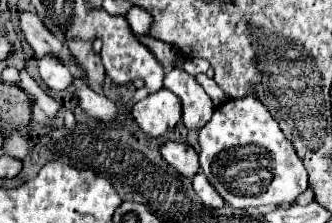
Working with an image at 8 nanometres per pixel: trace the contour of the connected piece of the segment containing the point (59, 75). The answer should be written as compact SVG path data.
M43 55L37 59L37 65L39 65L39 75L41 79L51 87L51 89L57 89L57 91L63 91L71 85L71 71L67 71L67 67L55 59L55 55Z

